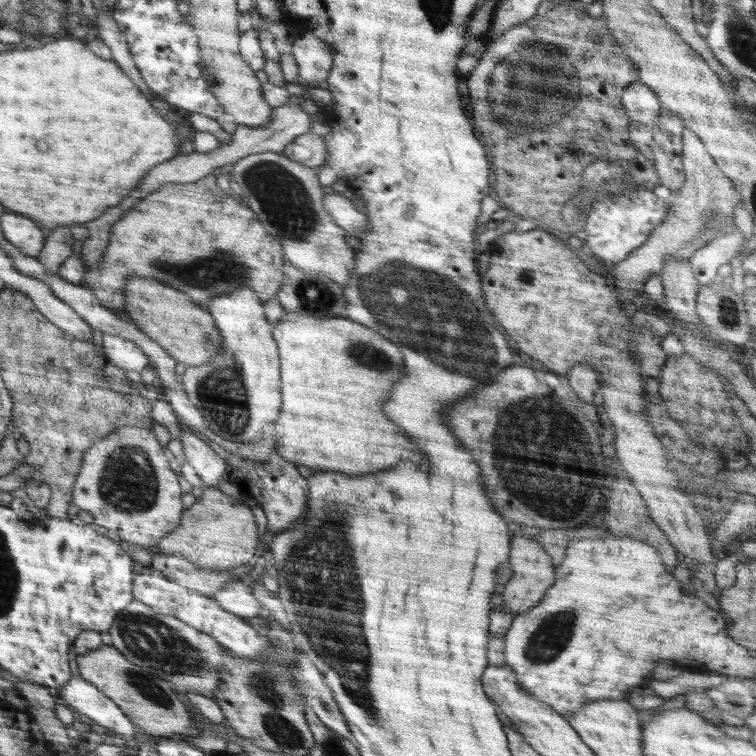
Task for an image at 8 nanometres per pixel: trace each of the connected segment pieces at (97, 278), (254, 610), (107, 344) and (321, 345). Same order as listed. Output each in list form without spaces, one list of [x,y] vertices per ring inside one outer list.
[[[208,175],[193,183],[166,183],[164,188],[139,200],[111,228],[103,262],[86,267],[82,286],[86,282],[99,303],[112,311],[123,310],[125,284],[131,274],[167,284],[202,306],[211,298],[228,294],[241,286],[254,289],[258,298],[266,302],[280,290],[285,277],[284,266],[280,242],[265,231],[256,213],[244,204],[237,193],[218,187],[216,176]]]
[[[242,581],[226,583],[221,589],[214,593],[212,598],[220,608],[229,613],[250,618],[262,616],[262,612],[266,611],[262,603],[254,599],[251,587]]]
[[[103,333],[103,349],[114,367],[141,372],[148,367],[149,357],[135,342],[121,336]]]
[[[285,312],[281,320],[275,324],[272,329],[274,340],[277,342],[280,357],[280,376],[282,376],[282,412],[280,418],[274,422],[276,428],[276,452],[280,456],[284,456],[290,463],[302,464],[310,469],[317,471],[338,470],[344,474],[372,474],[372,472],[380,472],[380,470],[388,470],[390,466],[394,468],[394,464],[398,464],[398,460],[412,460],[412,462],[422,462],[420,450],[416,448],[416,444],[410,442],[410,438],[400,432],[398,426],[394,426],[382,412],[380,412],[380,404],[390,396],[390,388],[394,382],[398,382],[398,378],[402,376],[402,354],[400,348],[394,346],[392,342],[384,340],[380,334],[376,334],[374,330],[370,330],[368,326],[362,326],[362,323],[354,322],[349,318],[330,317],[330,318],[314,318],[310,314],[300,316],[297,312]]]

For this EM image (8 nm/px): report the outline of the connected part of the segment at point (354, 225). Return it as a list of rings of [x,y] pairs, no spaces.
[[[325,194],[323,196],[323,207],[330,215],[332,222],[343,228],[348,235],[359,238],[362,233],[369,232],[370,225],[367,216],[358,211],[350,199],[339,194]]]

